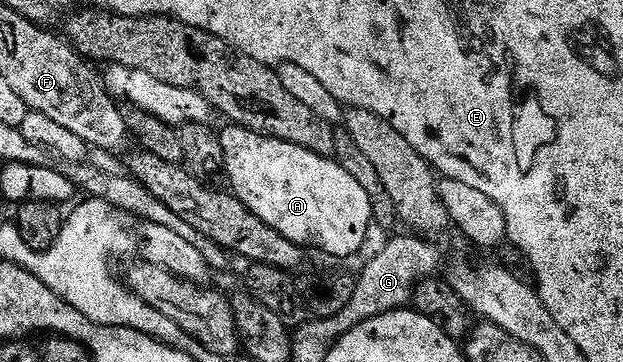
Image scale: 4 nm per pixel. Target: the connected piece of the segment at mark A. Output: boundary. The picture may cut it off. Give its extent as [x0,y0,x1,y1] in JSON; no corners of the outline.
[220,125,372,259]

